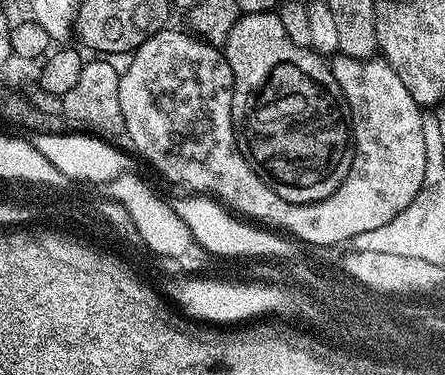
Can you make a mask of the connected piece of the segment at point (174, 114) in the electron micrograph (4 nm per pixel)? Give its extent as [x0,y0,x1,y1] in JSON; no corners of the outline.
[119,30,425,244]

